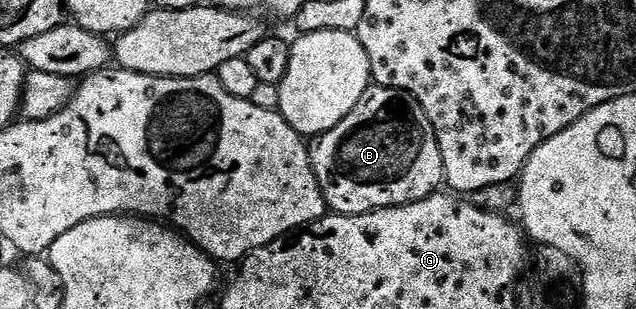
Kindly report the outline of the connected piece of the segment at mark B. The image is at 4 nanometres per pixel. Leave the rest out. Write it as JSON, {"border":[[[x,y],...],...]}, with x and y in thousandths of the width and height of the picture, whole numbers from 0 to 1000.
{"border":[[[580,278],[563,343],[531,408],[506,430],[487,489],[511,663],[536,699],[657,654],[700,592],[695,485],[670,356],[649,311],[624,285]]]}

